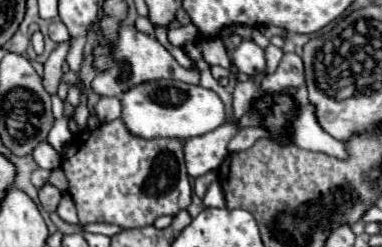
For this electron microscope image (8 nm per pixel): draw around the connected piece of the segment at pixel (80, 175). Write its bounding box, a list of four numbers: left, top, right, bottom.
[61,118,191,228]

